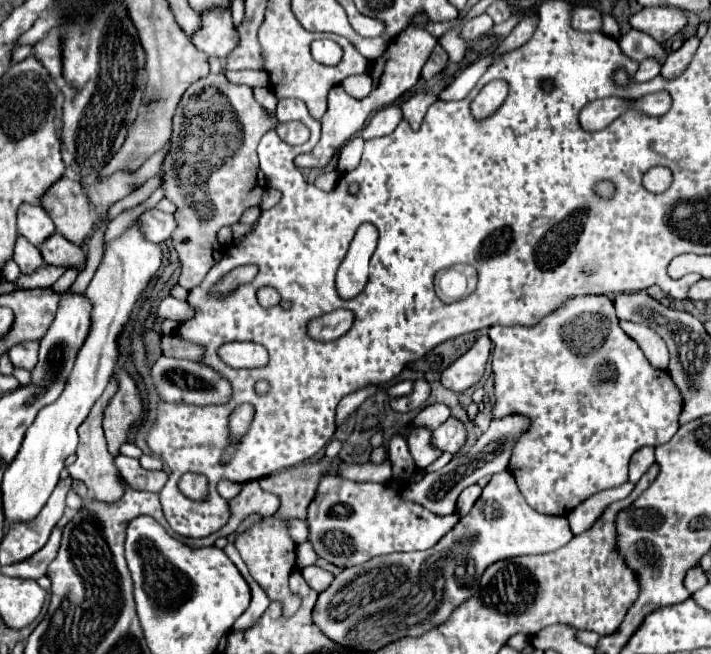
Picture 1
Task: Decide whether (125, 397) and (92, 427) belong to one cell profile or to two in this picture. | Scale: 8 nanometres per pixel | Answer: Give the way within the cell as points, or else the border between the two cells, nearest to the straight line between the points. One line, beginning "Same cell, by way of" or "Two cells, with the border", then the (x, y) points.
Two cells, with the border (112, 379), (117, 382), (118, 387), (116, 393), (111, 397), (107, 408), (104, 410), (102, 428), (108, 450), (114, 456)

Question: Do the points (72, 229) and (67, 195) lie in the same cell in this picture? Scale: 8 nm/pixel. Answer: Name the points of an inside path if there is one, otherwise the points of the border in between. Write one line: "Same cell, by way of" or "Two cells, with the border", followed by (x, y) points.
Same cell, by way of (70, 212)

